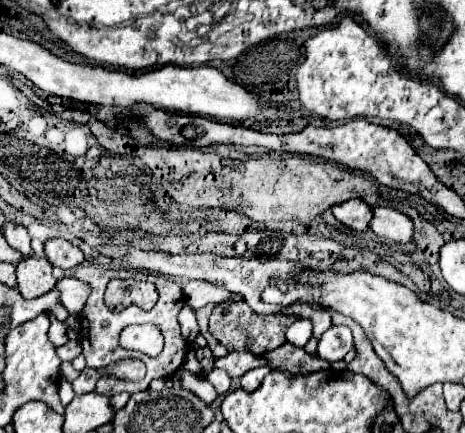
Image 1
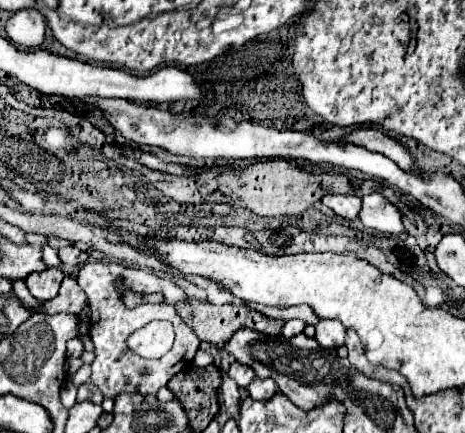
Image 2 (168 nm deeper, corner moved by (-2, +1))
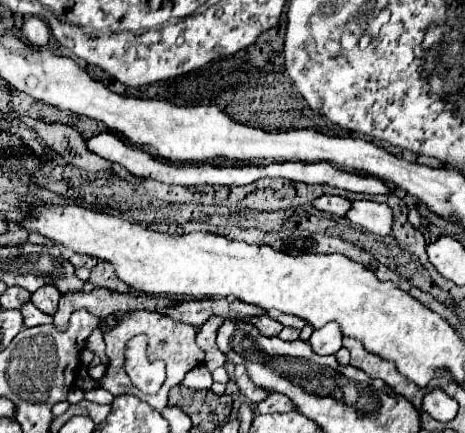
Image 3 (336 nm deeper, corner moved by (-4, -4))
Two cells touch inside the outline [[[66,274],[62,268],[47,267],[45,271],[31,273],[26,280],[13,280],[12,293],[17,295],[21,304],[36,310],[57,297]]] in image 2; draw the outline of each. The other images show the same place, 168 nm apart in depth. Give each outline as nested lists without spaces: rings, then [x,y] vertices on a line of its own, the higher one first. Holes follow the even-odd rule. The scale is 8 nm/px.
[[[47,267],[45,271],[31,273],[25,282],[30,294],[43,304],[57,297],[66,274],[62,268]]]
[[[13,280],[12,293],[16,294],[21,304],[25,305],[29,309],[36,310],[43,305],[42,302],[37,301],[37,299],[32,294],[30,294],[25,280]]]

